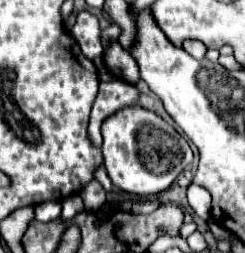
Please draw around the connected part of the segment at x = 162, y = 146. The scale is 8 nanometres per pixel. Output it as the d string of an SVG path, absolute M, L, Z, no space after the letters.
M127 107L107 117L101 125L103 165L113 185L135 195L155 195L165 191L177 175L193 161L191 147L167 121L143 107Z

